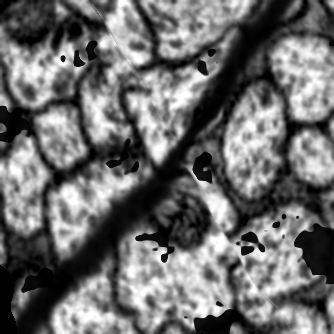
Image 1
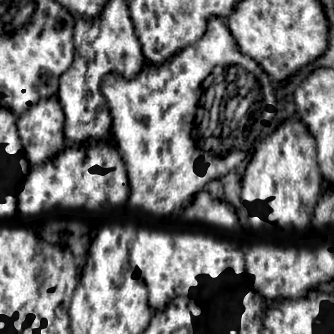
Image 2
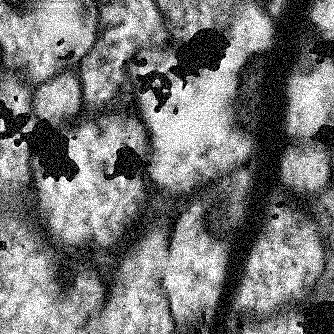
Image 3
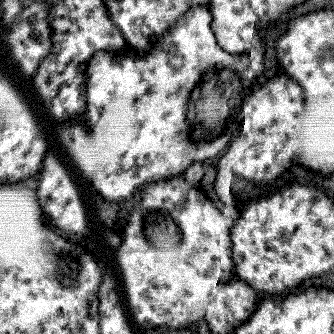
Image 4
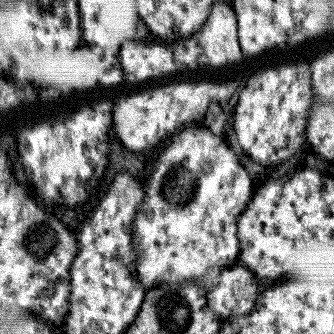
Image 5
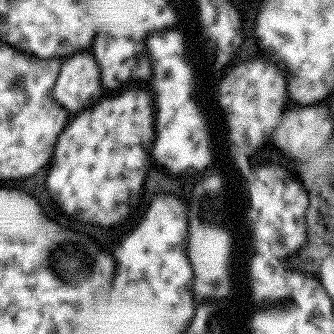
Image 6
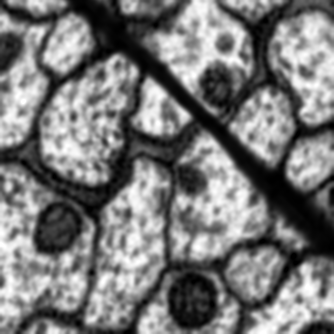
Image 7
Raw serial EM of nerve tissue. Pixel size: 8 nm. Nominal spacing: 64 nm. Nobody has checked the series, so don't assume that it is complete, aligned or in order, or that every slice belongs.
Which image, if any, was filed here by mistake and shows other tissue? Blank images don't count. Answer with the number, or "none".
none

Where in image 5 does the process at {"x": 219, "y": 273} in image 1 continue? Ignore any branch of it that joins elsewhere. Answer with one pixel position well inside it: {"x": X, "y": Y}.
{"x": 189, "y": 225}

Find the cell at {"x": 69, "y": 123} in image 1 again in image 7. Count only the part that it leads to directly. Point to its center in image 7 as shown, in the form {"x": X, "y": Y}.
{"x": 69, "y": 47}

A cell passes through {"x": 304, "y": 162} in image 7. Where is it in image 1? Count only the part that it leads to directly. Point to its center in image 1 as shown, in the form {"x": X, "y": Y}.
{"x": 310, "y": 158}

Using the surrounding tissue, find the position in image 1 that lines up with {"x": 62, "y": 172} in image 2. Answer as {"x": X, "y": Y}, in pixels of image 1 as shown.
{"x": 95, "y": 177}

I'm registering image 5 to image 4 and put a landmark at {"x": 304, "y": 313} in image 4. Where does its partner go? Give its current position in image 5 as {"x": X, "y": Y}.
{"x": 306, "y": 311}

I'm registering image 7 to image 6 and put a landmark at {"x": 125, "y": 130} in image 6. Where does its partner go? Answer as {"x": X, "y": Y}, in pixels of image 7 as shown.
{"x": 109, "y": 104}

